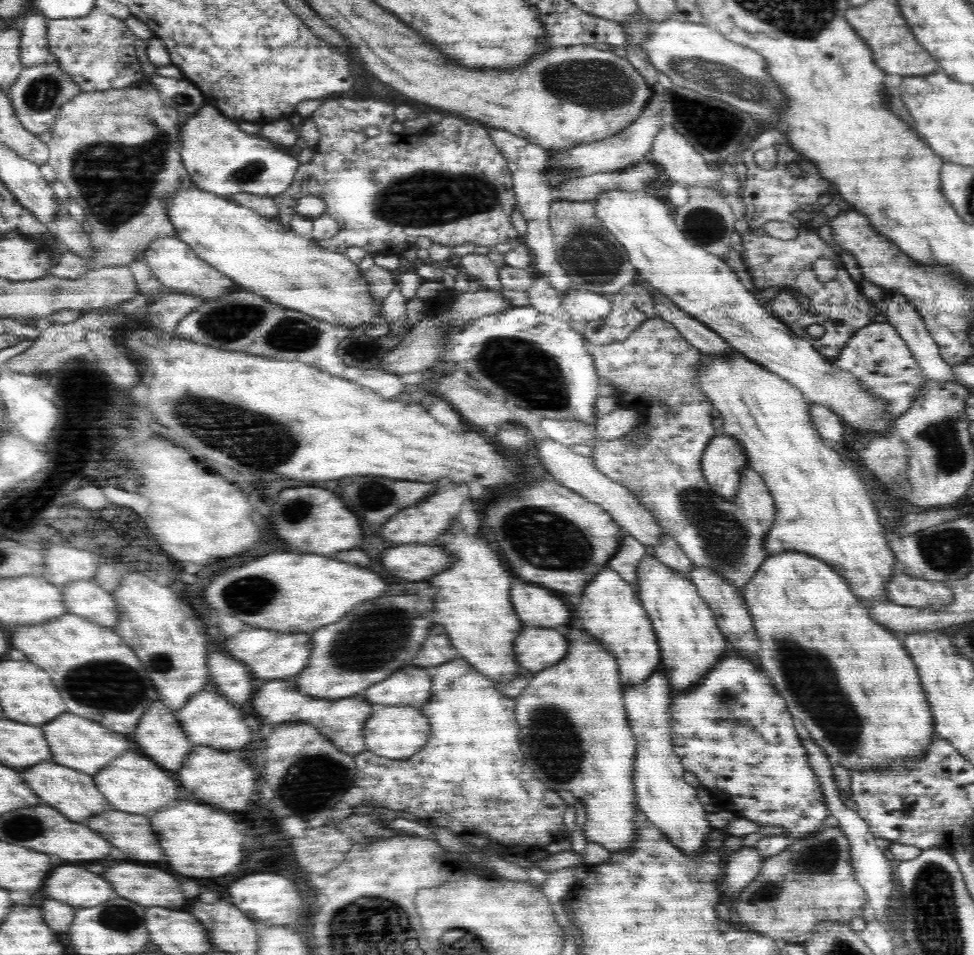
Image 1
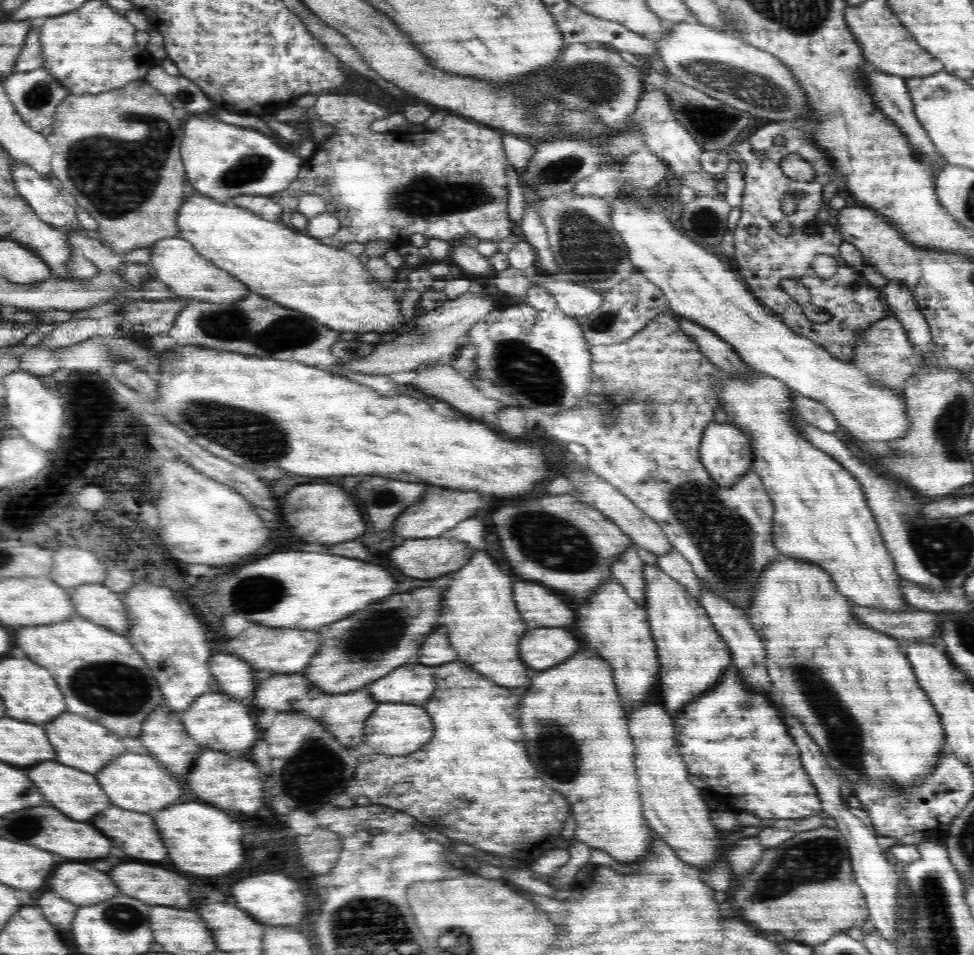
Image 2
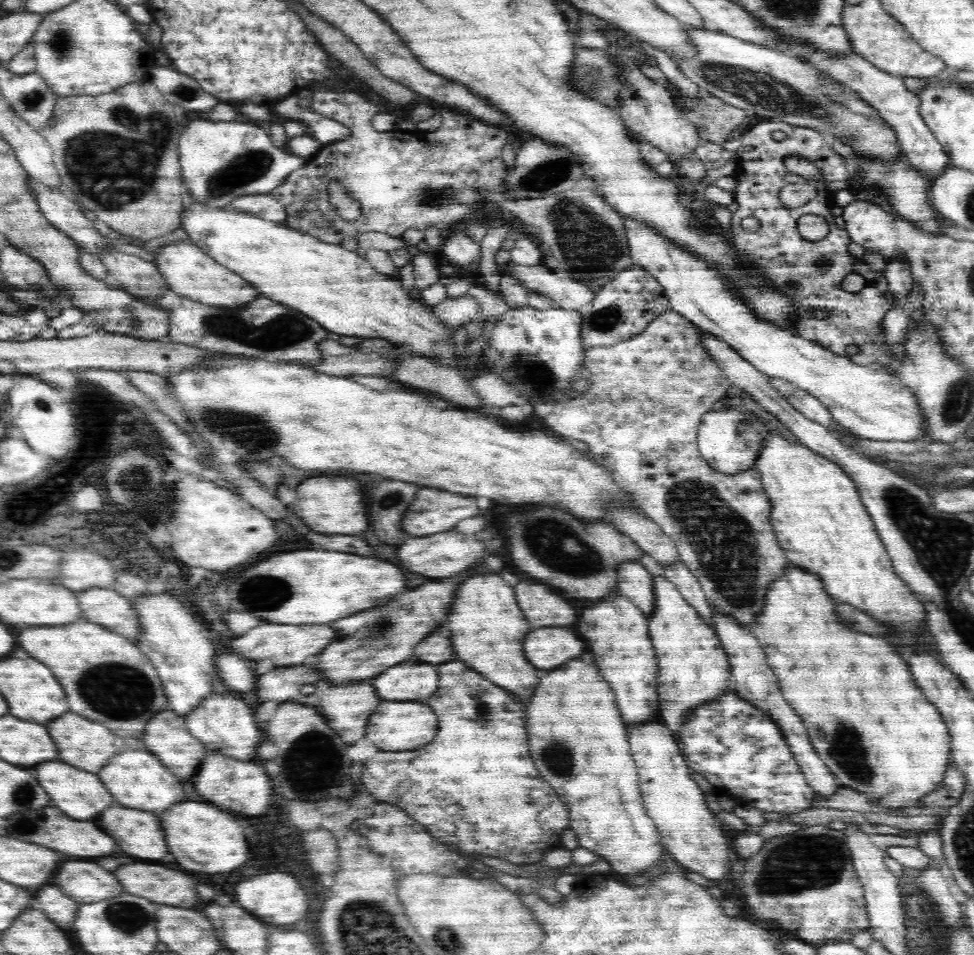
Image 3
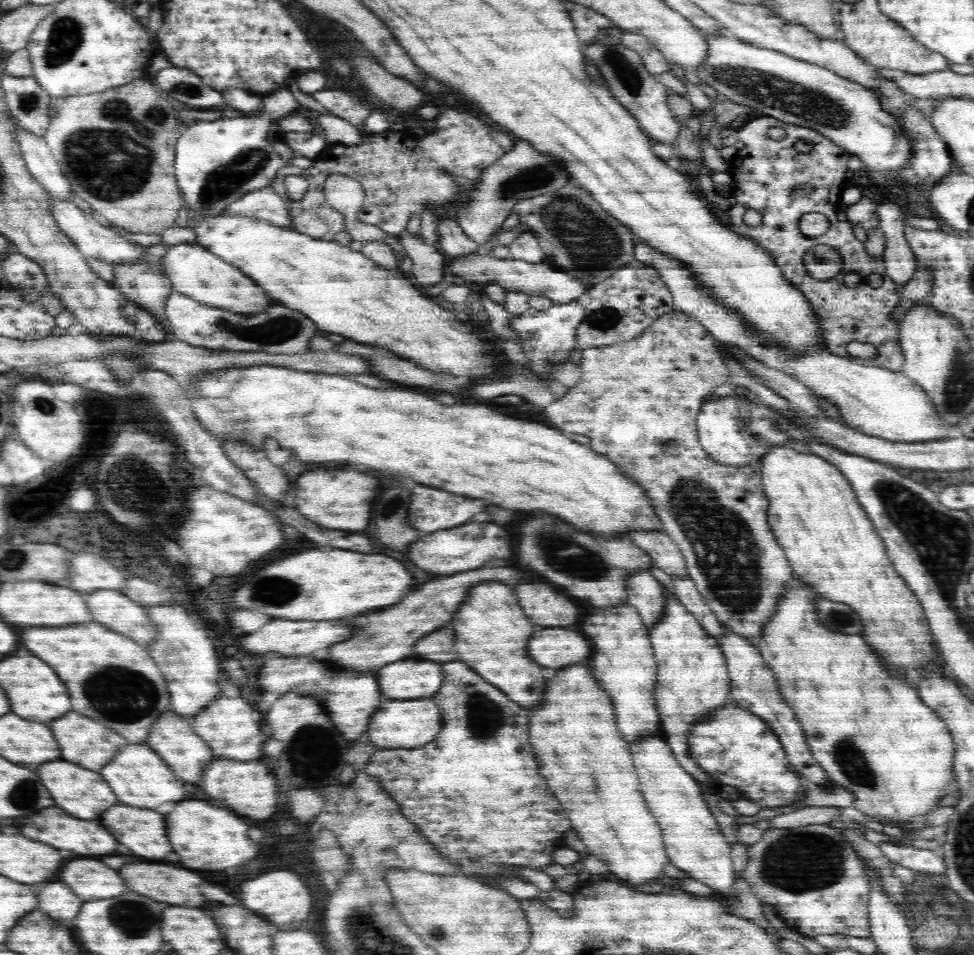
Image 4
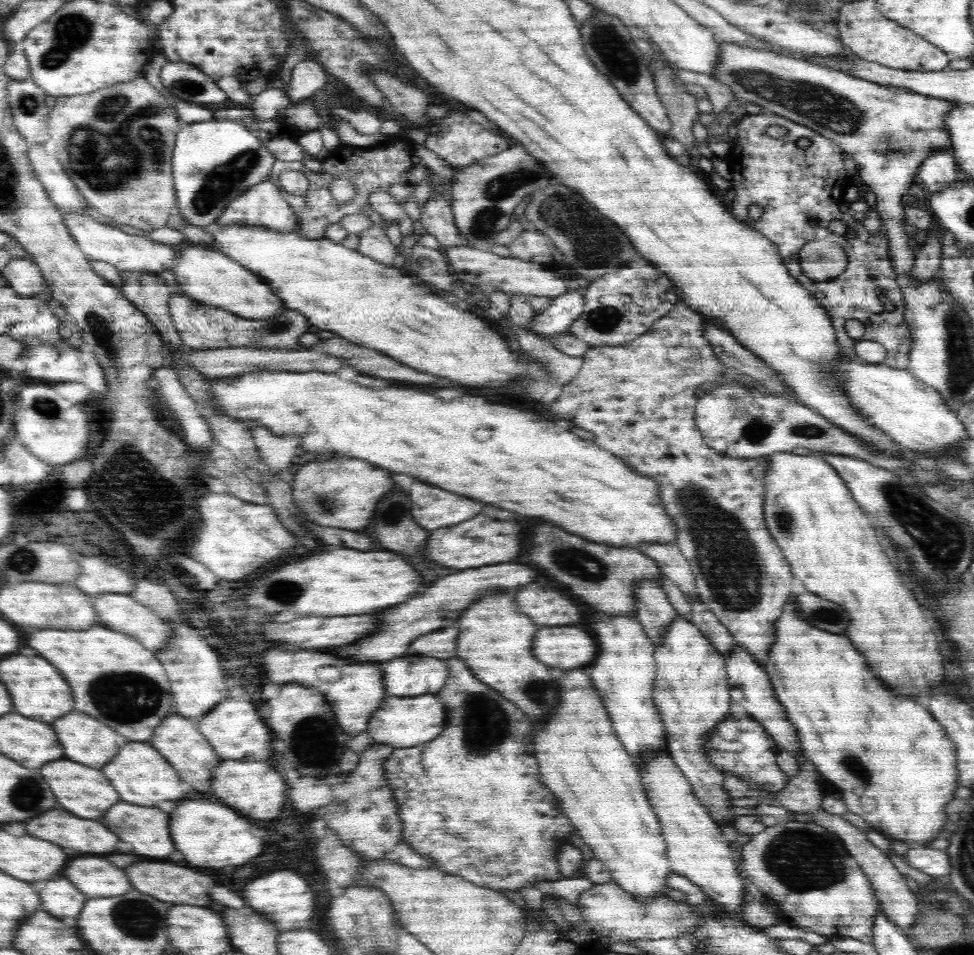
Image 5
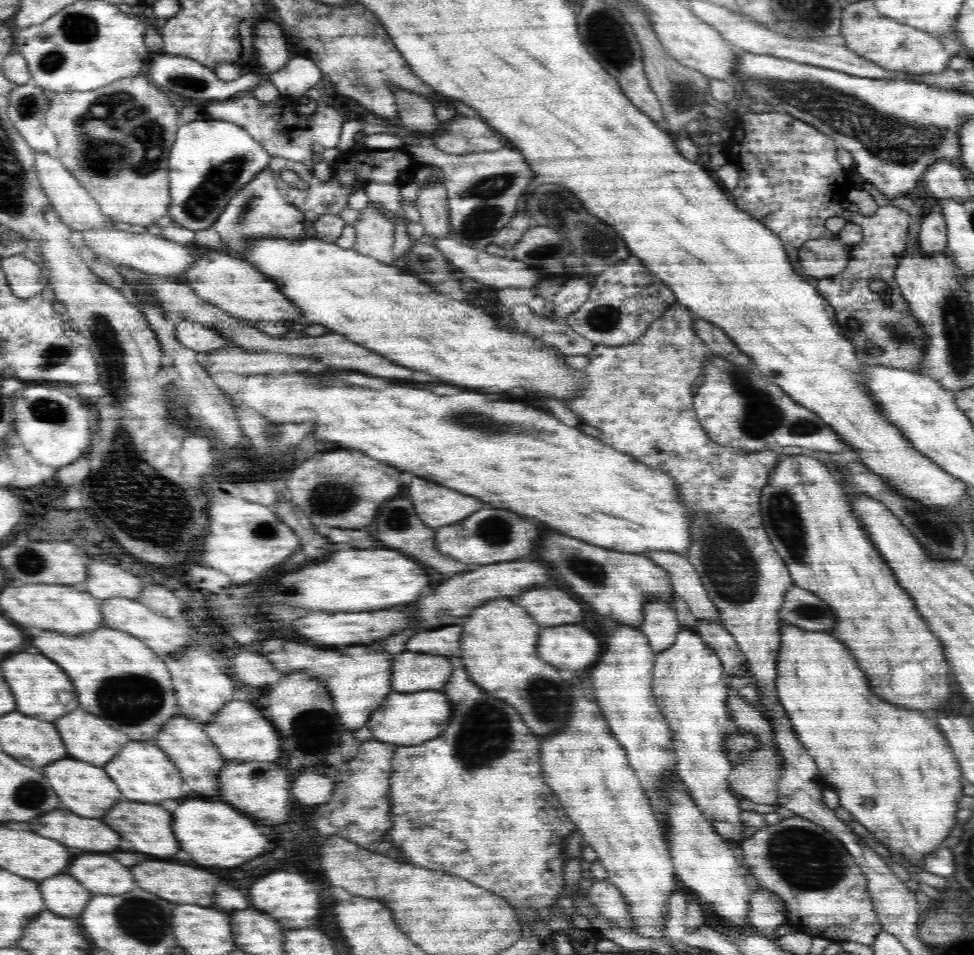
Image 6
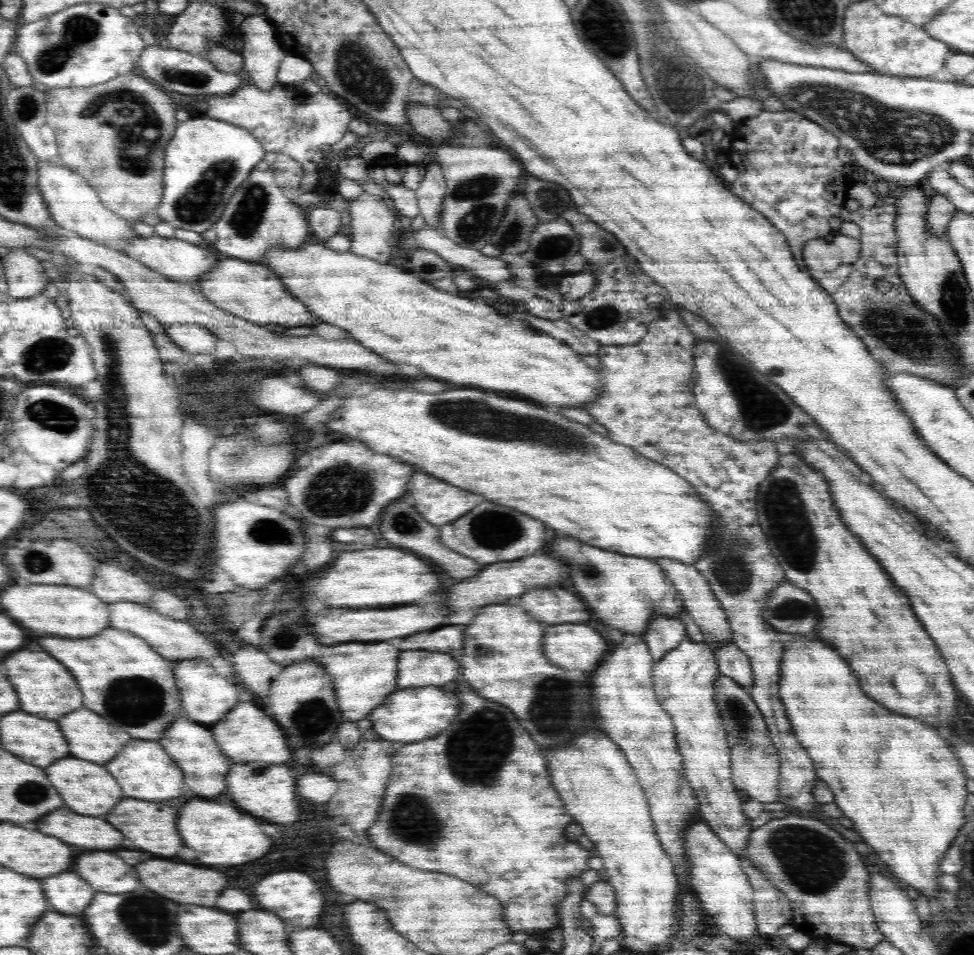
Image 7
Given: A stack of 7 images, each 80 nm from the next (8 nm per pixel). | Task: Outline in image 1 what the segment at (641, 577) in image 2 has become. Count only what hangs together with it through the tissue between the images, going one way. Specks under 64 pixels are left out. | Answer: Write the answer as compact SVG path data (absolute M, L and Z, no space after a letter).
M626 529L621 531L623 532L623 544L610 559L608 566L612 567L612 570L616 571L617 575L629 586L637 590L639 582L638 566L643 556L646 555L646 549Z

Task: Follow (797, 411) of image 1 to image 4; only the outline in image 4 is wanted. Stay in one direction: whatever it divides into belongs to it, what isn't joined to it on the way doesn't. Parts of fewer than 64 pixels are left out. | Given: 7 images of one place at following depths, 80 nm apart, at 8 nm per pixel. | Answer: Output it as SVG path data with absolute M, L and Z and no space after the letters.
M774 447L759 460L762 482L768 499L769 529L783 547L793 572L799 581L808 584L822 598L850 604L864 620L866 640L880 654L892 672L896 668L926 668L934 662L931 628L928 628L924 607L915 593L900 577L887 555L883 540L873 522L856 499L854 489L838 467L820 456L798 452L791 448Z

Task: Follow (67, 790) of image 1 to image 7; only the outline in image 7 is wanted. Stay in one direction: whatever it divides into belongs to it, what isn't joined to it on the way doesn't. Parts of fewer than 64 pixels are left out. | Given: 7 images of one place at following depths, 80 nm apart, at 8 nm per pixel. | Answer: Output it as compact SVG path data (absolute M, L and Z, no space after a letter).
M62 758L56 760L52 766L48 766L46 772L54 788L64 798L64 804L74 812L80 812L82 816L106 814L108 810L112 810L112 806L116 806L124 798L118 782L100 764L92 764L88 760L78 760L78 758Z

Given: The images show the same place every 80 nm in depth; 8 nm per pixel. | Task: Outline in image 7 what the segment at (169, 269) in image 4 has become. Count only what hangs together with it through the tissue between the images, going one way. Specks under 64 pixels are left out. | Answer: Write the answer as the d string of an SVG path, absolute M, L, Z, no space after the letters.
M223 257L215 264L214 270L202 276L198 286L203 296L216 307L258 325L284 325L295 328L318 324L318 318L314 318L310 310L306 310L304 302L292 297L278 276L258 264Z

